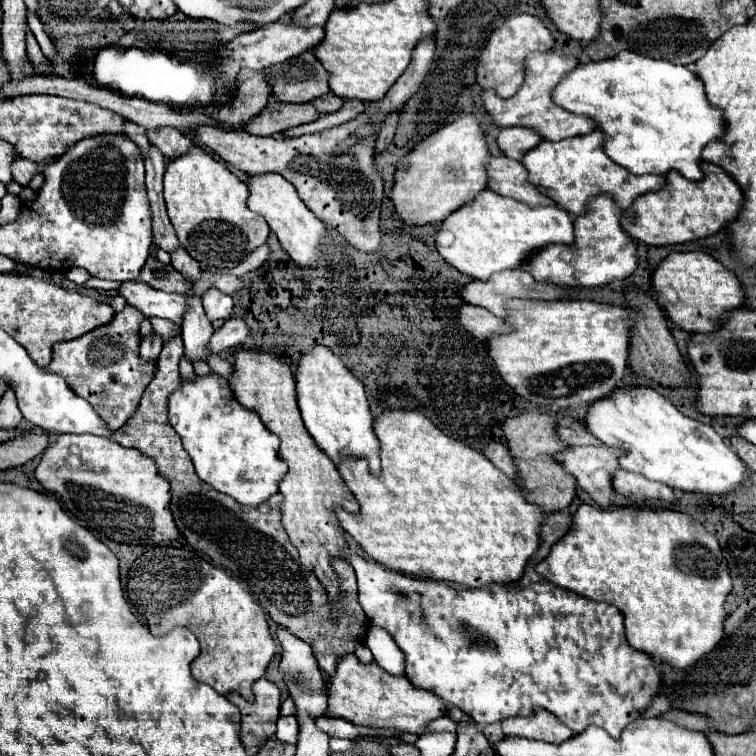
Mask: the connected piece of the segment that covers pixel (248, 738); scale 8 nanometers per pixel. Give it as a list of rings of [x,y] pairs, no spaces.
[[[266,678],[252,684],[256,700],[250,704],[238,692],[230,692],[226,698],[242,712],[240,738],[246,748],[260,748],[270,736],[276,734],[276,720],[280,716],[280,690]]]

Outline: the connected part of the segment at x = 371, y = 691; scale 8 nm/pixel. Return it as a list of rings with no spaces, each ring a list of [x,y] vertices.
[[[354,654],[340,658],[336,674],[326,680],[328,690],[328,716],[344,718],[356,726],[368,728],[394,728],[410,734],[424,734],[428,726],[448,716],[448,706],[440,696],[424,692],[422,688],[412,688],[406,676],[394,676],[382,670],[376,662],[360,664]]]

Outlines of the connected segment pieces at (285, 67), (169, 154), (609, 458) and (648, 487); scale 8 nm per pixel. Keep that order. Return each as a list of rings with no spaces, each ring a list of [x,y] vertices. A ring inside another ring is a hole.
[[[304,52],[282,64],[270,66],[266,72],[272,78],[272,88],[280,102],[302,104],[330,92],[328,72],[312,52]]]
[[[176,128],[148,130],[146,136],[148,136],[150,144],[156,146],[164,154],[164,158],[168,158],[168,160],[176,160],[178,156],[188,154],[196,146],[188,136],[180,134]]]
[[[574,446],[556,454],[564,468],[576,478],[578,486],[586,490],[602,508],[610,508],[616,496],[612,476],[620,468],[620,456],[620,450],[608,446]]]
[[[620,470],[616,474],[614,488],[618,494],[624,494],[634,504],[646,504],[646,502],[654,502],[654,500],[662,500],[662,502],[678,500],[672,488],[668,488],[660,482],[652,482],[640,474],[626,472],[626,470]]]

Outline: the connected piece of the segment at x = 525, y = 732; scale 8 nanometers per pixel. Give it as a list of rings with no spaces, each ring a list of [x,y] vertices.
[[[536,710],[532,718],[510,718],[502,722],[502,730],[506,736],[518,736],[528,740],[542,740],[550,744],[562,744],[570,738],[574,738],[574,732],[570,728],[564,728],[550,712]]]

